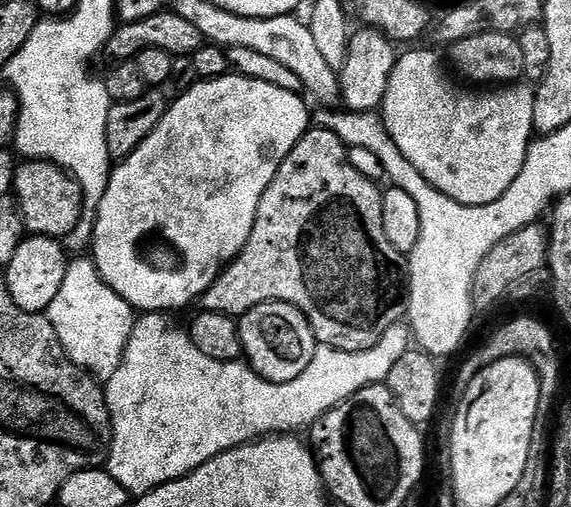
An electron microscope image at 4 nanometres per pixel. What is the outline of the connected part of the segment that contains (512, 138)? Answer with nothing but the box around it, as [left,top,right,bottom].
[381,48,535,206]

